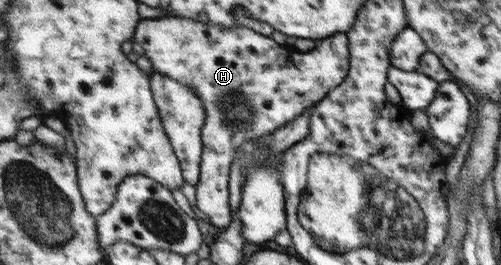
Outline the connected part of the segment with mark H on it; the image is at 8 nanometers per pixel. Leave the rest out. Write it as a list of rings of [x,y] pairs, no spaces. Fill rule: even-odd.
[[[164,16],[140,20],[134,40],[152,61],[156,73],[192,87],[205,103],[206,120],[202,128],[204,152],[201,180],[196,187],[196,204],[209,217],[211,225],[218,228],[227,228],[233,223],[230,203],[231,169],[244,144],[249,139],[272,134],[293,121],[306,108],[314,106],[332,89],[340,86],[349,73],[348,38],[345,33],[333,33],[332,36],[317,41],[311,50],[303,52],[303,49],[294,49],[291,45],[278,45],[274,37],[266,37],[246,26],[221,27],[186,17]]]

